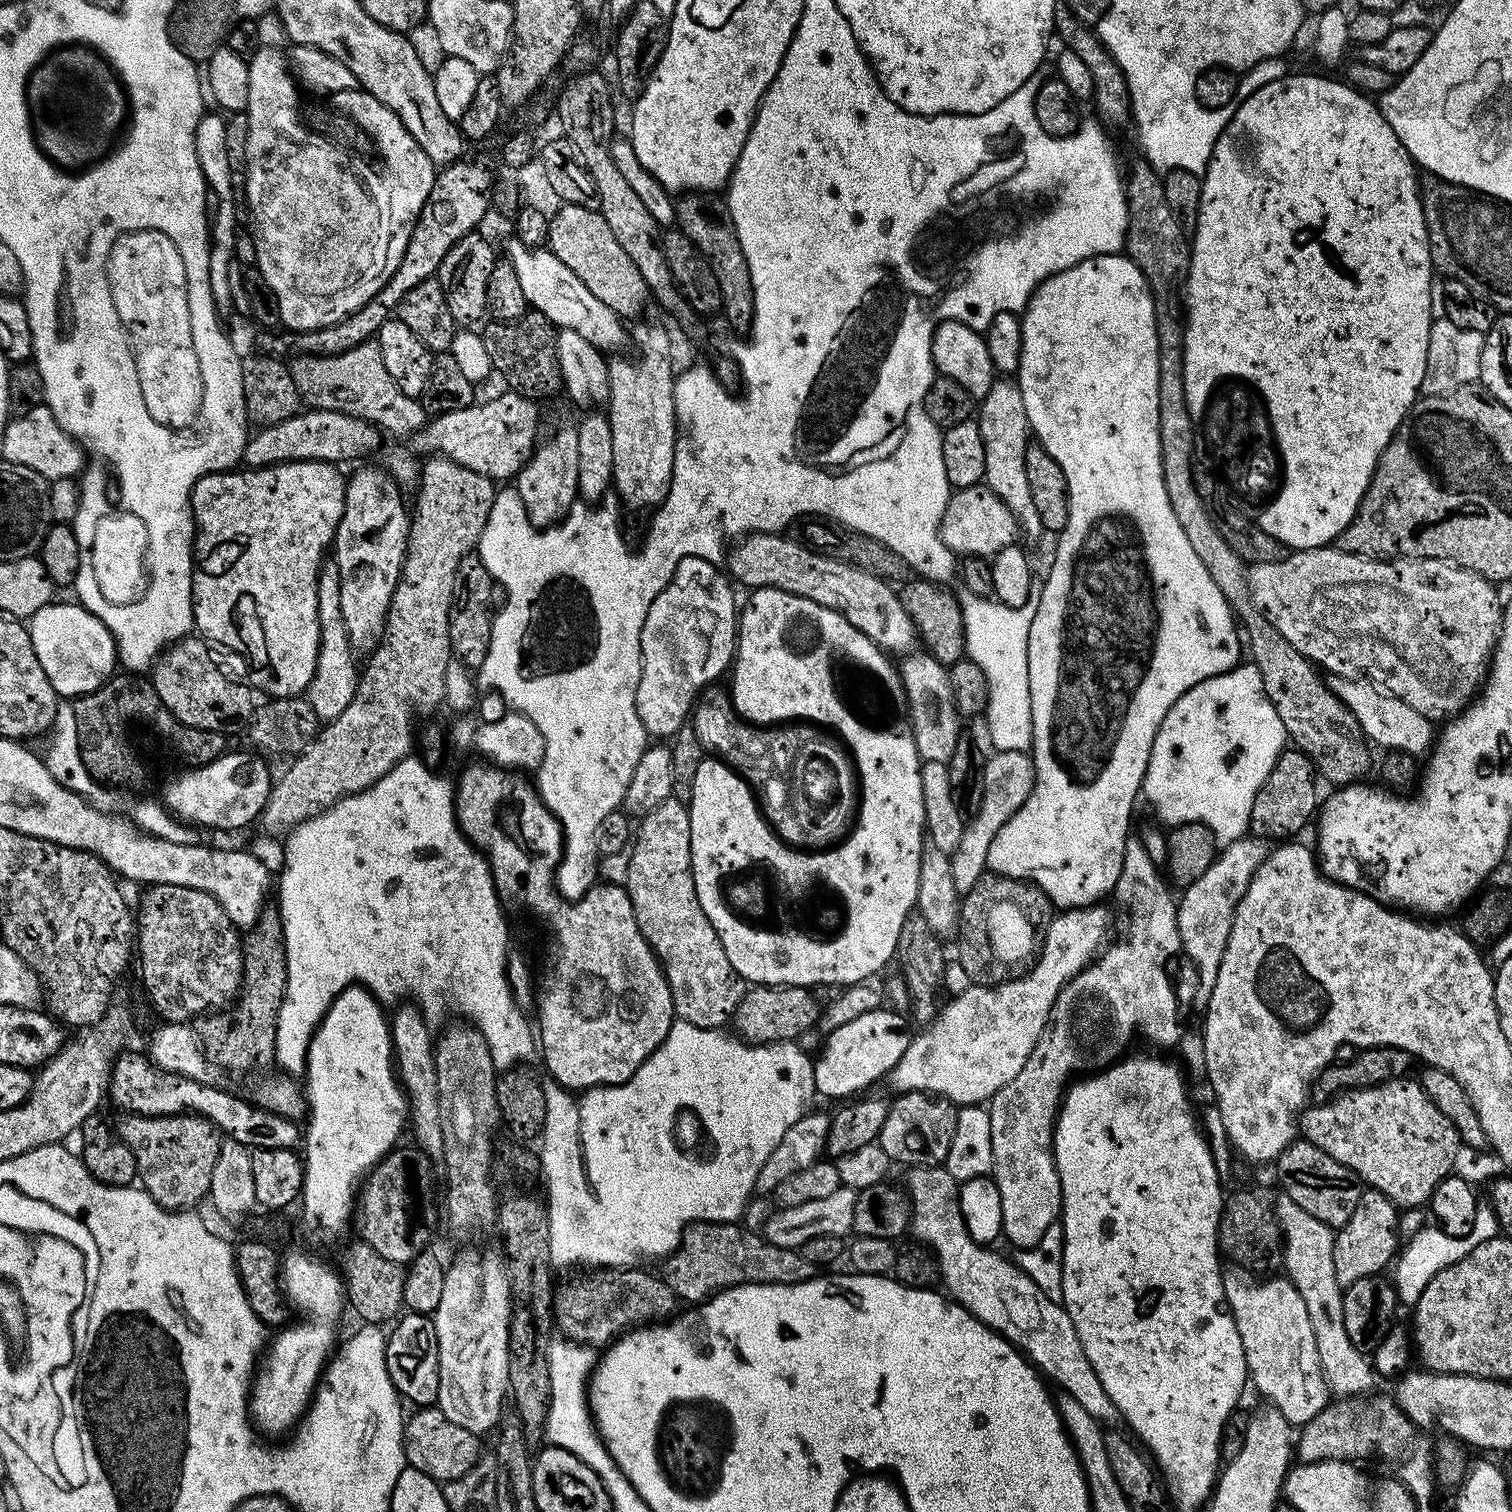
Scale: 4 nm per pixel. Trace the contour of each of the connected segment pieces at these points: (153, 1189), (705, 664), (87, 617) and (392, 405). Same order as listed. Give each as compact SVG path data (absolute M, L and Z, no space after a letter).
M131 1114L123 1117L125 1120L118 1124L118 1135L122 1142L126 1142L126 1146L130 1148L134 1154L134 1162L136 1163L136 1174L139 1183L142 1185L143 1191L147 1192L149 1196L154 1198L154 1202L158 1202L163 1208L169 1210L192 1210L197 1206L196 1203L201 1199L202 1201L207 1197L210 1190L210 1177L214 1174L214 1162L218 1162L218 1150L220 1149L220 1142L222 1139L221 1133L216 1131L216 1127L204 1116L193 1116L185 1114L182 1116L134 1116Z
M701 563L699 567L701 580L668 584L650 602L646 622L642 622L642 678L638 682L636 709L642 726L652 738L675 737L676 731L685 727L684 719L696 695L729 671L736 654L738 600L736 604L733 585L723 575L716 576L717 565Z
M79 602L71 603L42 606L26 624L34 654L38 654L38 662L42 662L42 670L46 670L46 678L50 678L50 686L60 698L85 696L104 685L118 668L116 643L110 630Z
M375 342L359 344L354 346L352 350L346 350L342 354L334 354L333 356L305 356L303 354L295 357L296 361L291 361L292 377L294 384L298 386L298 394L301 401L309 409L315 410L334 410L341 412L347 416L357 416L363 420L370 421L380 429L381 433L392 436L411 437L420 431L426 423L426 413L424 405L417 397L402 394L402 390L398 390L398 386L394 382L394 378L390 378L390 373L386 370L386 362L382 362L382 350L380 345Z

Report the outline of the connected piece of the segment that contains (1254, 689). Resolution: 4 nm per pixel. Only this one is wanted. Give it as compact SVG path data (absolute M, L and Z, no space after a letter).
M1237 666L1214 678L1198 682L1162 718L1154 746L1150 750L1150 762L1142 785L1143 799L1152 800L1152 808L1161 825L1201 824L1212 831L1217 845L1225 846L1245 839L1250 822L1250 806L1266 782L1274 762L1286 748L1286 733L1278 710L1270 702L1264 683L1255 667Z

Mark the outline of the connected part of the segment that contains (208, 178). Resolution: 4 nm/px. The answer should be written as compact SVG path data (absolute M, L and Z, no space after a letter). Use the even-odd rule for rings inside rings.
M212 110L201 116L198 130L194 134L194 150L198 166L204 175L208 191L220 205L215 205L214 219L210 224L210 290L214 293L216 308L222 314L233 311L230 298L230 266L235 261L234 238L238 231L236 207L234 206L234 186L230 182L230 157L226 154L226 119L219 111ZM220 115L220 116L219 116Z

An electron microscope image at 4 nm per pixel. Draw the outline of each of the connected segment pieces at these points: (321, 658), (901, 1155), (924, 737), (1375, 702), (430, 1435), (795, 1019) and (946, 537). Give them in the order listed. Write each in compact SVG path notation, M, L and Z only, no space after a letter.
M334 562L325 563L318 578L318 626L320 627L320 649L314 678L308 683L306 699L314 710L317 721L327 722L338 718L346 706L356 696L358 668L352 662L354 645L348 638L346 622L342 618L342 590L338 566Z
M901 1092L888 1105L886 1122L882 1122L878 1143L886 1150L889 1161L893 1165L904 1164L908 1168L935 1168L943 1165L950 1154L950 1142L954 1142L954 1126L956 1125L957 1105L942 1096L931 1096L929 1092Z
M926 652L907 655L898 671L902 681L901 689L906 696L908 720L911 722L912 736L915 738L915 749L921 761L942 761L947 763L954 752L960 729L960 715L953 698L952 684L949 682L949 671L933 656Z
M1332 676L1330 687L1332 693L1350 710L1350 714L1354 714L1365 737L1373 745L1381 744L1381 749L1384 750L1396 749L1408 752L1415 758L1423 757L1431 749L1434 743L1433 721L1418 714L1418 710L1406 706L1406 702L1402 702L1396 696L1389 696L1387 692L1377 688L1371 680L1367 678L1345 680L1342 676Z
M420 1406L407 1417L404 1426L404 1459L407 1467L422 1470L437 1482L447 1482L462 1478L474 1465L481 1463L480 1440L477 1433L462 1430L454 1422L445 1420L439 1406Z
M758 984L745 991L742 1002L734 1017L735 1031L741 1040L750 1044L779 1044L792 1042L803 1032L811 1032L817 1027L822 1011L821 1001L812 997L813 993L806 988L793 984L773 986Z
M983 483L955 489L948 497L948 505L940 523L944 545L960 558L996 556L1003 548L1011 548L1017 543L1016 535L1020 531L1022 528L1016 516L998 498L998 494L991 492Z

